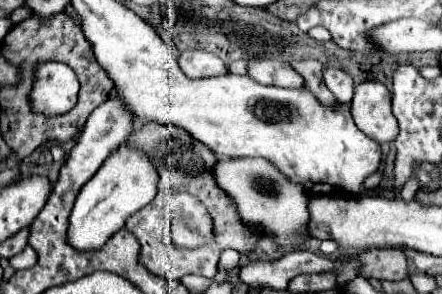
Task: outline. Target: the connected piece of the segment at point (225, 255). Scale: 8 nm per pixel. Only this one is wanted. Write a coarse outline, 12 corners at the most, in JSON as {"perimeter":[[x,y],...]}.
{"perimeter":[[224,250],[220,256],[220,270],[238,268],[240,254],[236,250]]}

